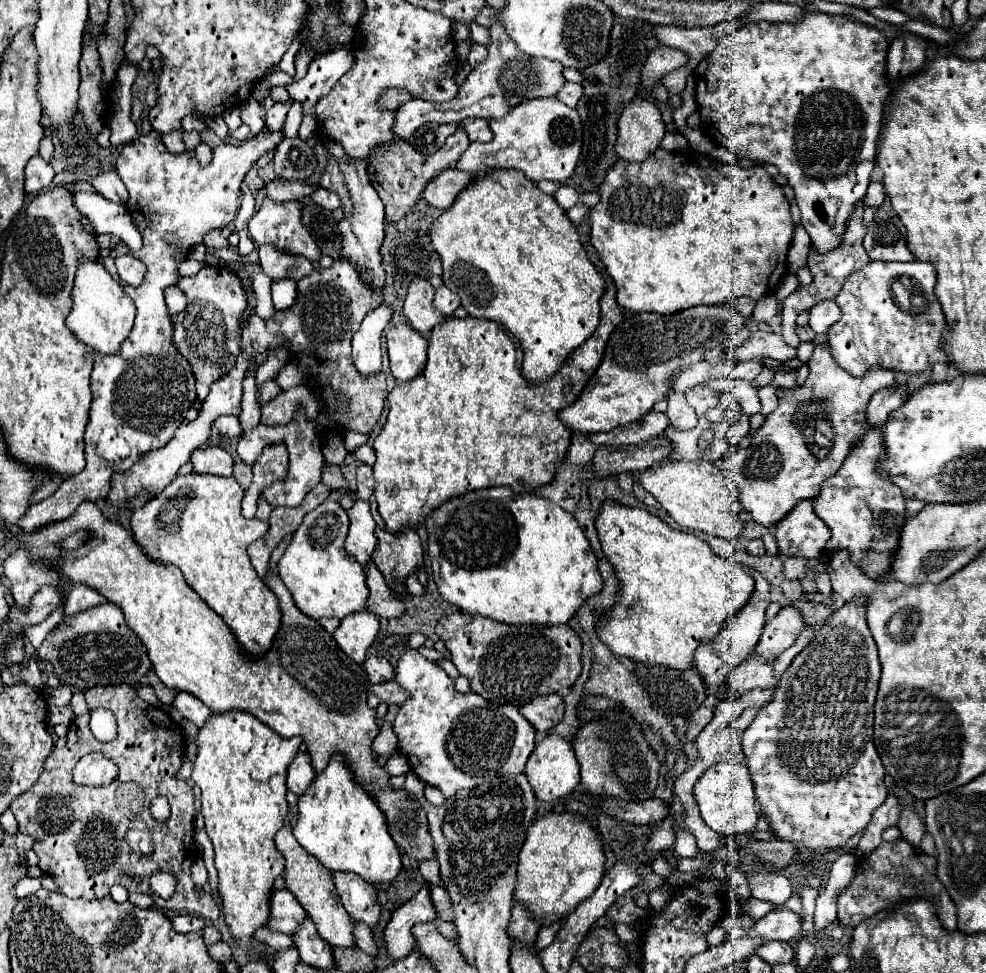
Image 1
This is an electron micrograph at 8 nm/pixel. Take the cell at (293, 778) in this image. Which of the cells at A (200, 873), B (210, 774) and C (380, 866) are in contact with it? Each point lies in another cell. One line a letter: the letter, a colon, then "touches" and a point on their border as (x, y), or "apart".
A: apart
B: touches (287, 770)
C: touches (309, 786)

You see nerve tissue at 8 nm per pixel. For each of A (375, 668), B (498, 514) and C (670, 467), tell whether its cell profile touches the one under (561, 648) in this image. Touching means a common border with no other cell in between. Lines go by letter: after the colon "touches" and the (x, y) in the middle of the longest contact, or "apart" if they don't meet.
A: apart
B: touches (510, 624)
C: apart

